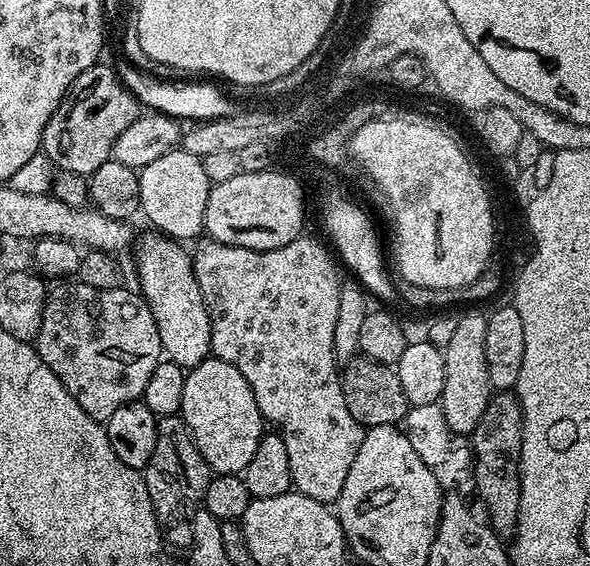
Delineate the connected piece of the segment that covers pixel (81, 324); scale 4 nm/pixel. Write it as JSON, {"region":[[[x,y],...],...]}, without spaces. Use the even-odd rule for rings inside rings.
{"region":[[[80,280],[54,286],[45,296],[43,324],[35,339],[37,354],[59,376],[79,408],[104,424],[111,412],[144,395],[151,372],[163,360],[155,316],[140,293],[132,294],[128,288],[100,290]]]}

